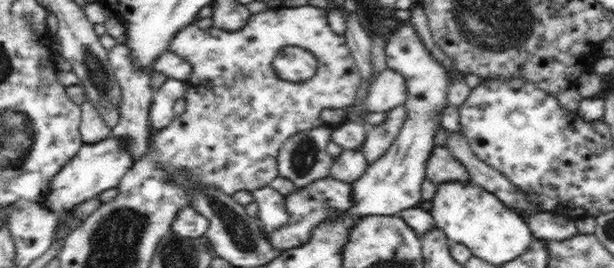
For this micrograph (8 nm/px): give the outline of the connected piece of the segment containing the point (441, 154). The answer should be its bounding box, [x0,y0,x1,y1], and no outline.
[425,145,470,185]

